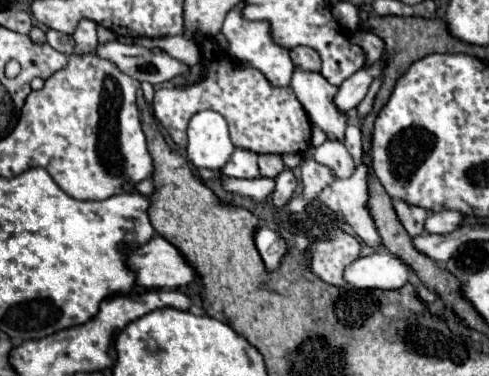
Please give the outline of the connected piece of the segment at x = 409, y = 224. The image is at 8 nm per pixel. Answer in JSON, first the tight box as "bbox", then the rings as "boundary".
{"bbox":[393,200,427,236],"boundary":[[[395,200],[393,202],[393,208],[395,208],[395,214],[399,218],[399,222],[403,224],[403,228],[407,230],[409,236],[417,236],[423,230],[423,220],[427,218],[427,210],[423,208],[415,208],[407,202],[401,202],[401,200]]]}

